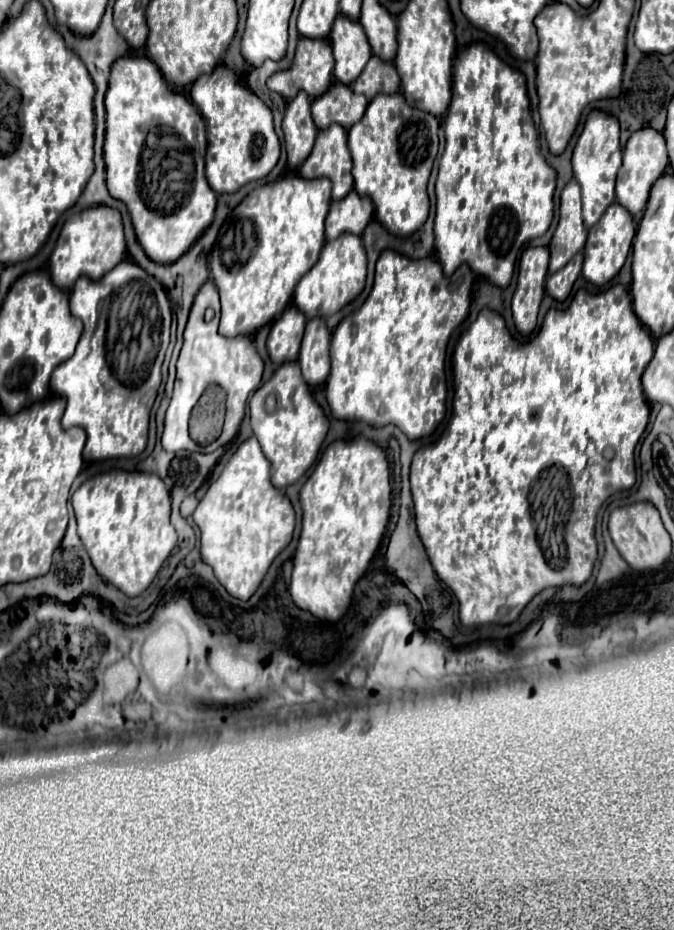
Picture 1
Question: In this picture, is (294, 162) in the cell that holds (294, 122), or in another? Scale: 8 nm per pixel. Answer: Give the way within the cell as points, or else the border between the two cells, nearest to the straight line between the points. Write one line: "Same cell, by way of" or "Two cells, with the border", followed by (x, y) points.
Same cell, by way of (297, 142)

